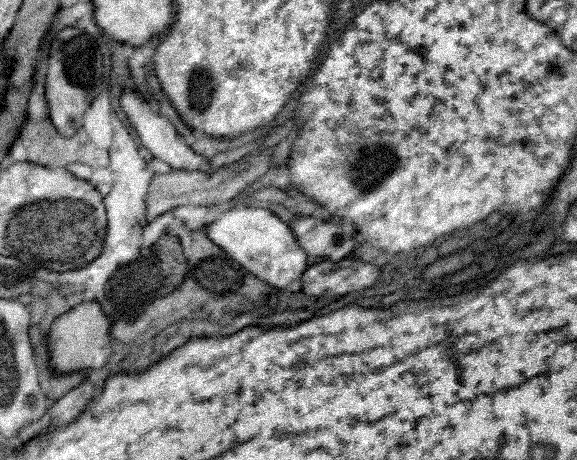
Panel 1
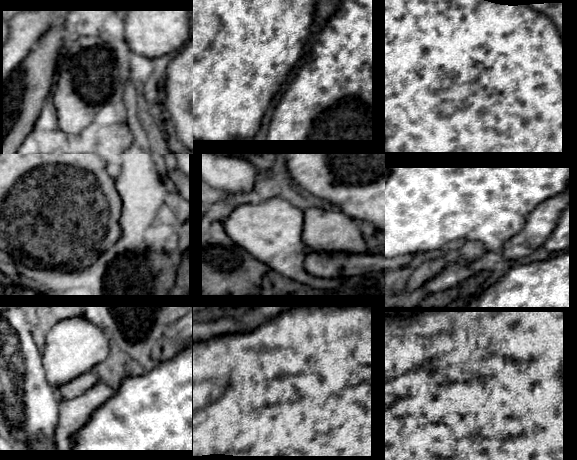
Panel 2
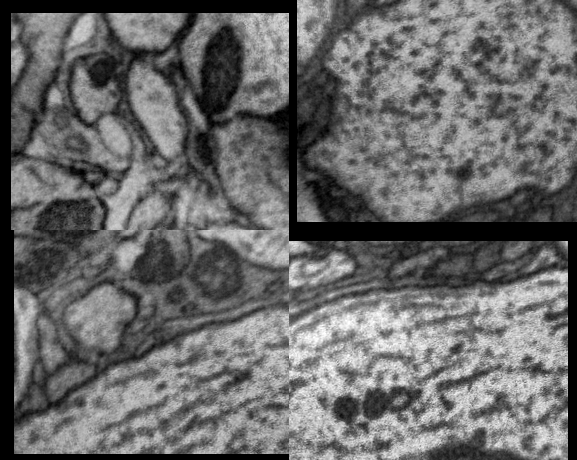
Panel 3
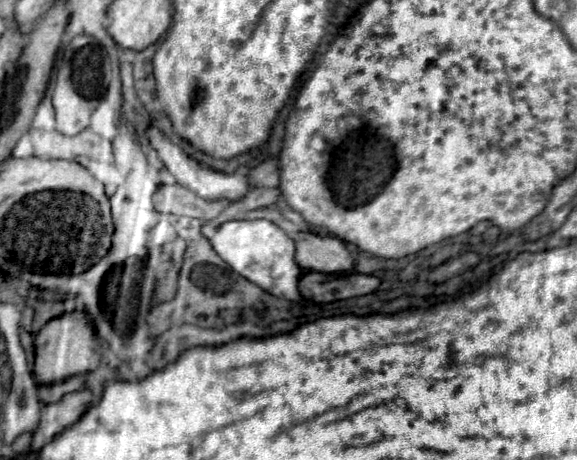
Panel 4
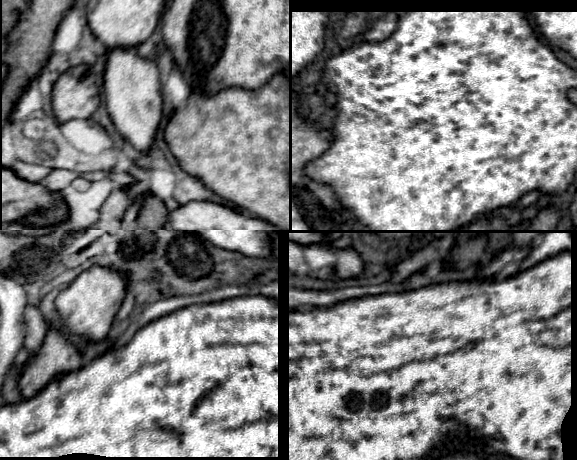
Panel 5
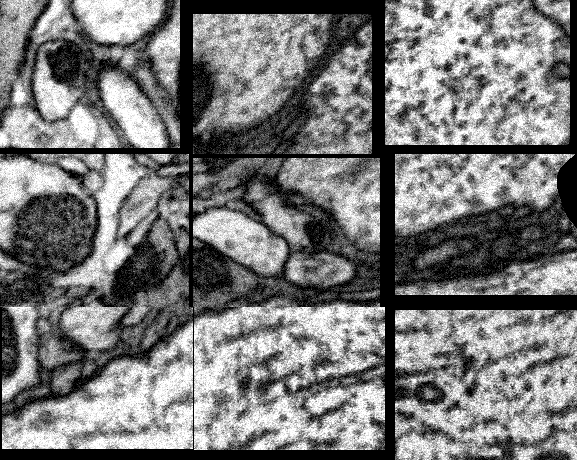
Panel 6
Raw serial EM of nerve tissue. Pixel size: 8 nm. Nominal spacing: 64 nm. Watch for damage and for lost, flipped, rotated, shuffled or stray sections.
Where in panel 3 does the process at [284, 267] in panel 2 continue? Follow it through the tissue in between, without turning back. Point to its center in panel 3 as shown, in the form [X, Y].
[264, 242]

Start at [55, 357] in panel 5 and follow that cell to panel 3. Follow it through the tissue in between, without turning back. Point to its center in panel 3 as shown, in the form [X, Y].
[73, 376]

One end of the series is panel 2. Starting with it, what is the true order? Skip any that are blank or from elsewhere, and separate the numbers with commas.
2, 4, 1, 6, 3, 5

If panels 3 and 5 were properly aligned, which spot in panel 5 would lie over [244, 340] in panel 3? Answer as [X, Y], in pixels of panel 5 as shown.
[229, 330]

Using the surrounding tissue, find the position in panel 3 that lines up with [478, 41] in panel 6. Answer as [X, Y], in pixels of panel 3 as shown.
[496, 31]

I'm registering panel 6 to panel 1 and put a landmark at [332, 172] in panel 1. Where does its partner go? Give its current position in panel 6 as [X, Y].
[315, 172]

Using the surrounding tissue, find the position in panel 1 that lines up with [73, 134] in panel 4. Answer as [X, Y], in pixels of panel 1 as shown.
[70, 136]

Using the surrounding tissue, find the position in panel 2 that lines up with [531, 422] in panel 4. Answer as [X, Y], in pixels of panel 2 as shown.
[516, 422]

